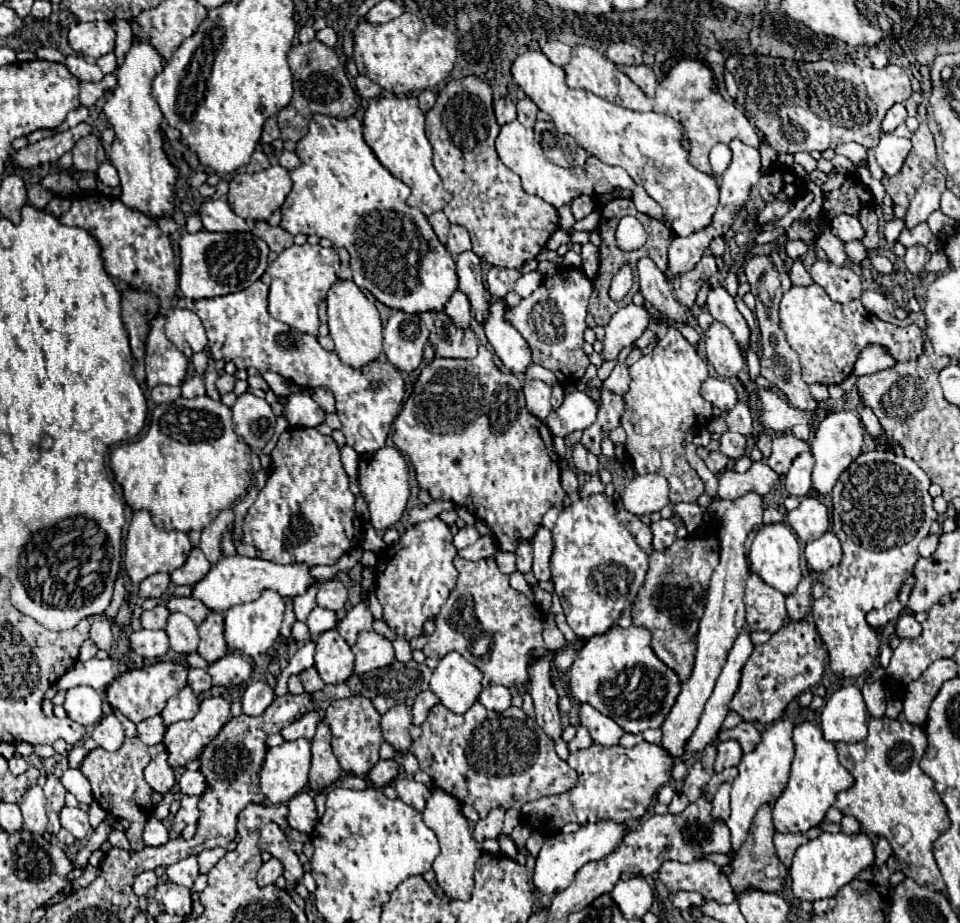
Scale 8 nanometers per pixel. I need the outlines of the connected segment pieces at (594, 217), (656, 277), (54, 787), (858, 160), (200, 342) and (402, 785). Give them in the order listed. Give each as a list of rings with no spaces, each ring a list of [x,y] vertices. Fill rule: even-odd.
[[[590,212],[586,218],[578,220],[572,230],[588,230],[588,232],[592,232],[592,230],[598,228],[598,220],[600,220],[600,214],[598,212]]]
[[[642,258],[638,262],[640,272],[640,294],[662,314],[662,320],[674,320],[680,324],[688,324],[686,308],[680,306],[674,298],[672,284],[658,270],[658,266],[650,258]]]
[[[54,774],[46,776],[44,794],[46,794],[46,800],[48,800],[48,832],[58,834],[58,830],[60,830],[58,814],[64,808],[64,794],[66,794],[66,788],[62,786],[58,776],[54,776]]]
[[[850,142],[850,144],[840,144],[840,146],[836,148],[836,154],[842,154],[842,156],[850,158],[856,166],[862,166],[862,164],[868,160],[868,150],[866,150],[862,144],[854,144],[854,142]]]
[[[170,308],[166,310],[166,318],[166,336],[186,358],[192,358],[192,354],[206,348],[208,338],[200,318],[194,312]]]
[[[414,778],[396,780],[396,782],[394,782],[394,788],[396,788],[398,798],[400,798],[402,802],[406,802],[408,806],[412,806],[412,808],[416,808],[416,810],[420,810],[420,812],[424,810],[426,800],[430,798],[430,790],[428,790],[424,784],[416,782]]]

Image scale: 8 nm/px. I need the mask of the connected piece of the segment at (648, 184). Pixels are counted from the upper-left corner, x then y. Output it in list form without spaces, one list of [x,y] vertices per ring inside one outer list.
[[[524,52],[520,54],[512,68],[510,68],[512,80],[518,84],[518,88],[546,114],[552,116],[556,130],[570,134],[588,154],[596,156],[598,160],[624,168],[634,182],[642,184],[646,192],[664,208],[664,216],[670,220],[672,230],[678,236],[688,236],[694,230],[700,230],[702,226],[708,226],[712,222],[712,216],[718,208],[718,184],[714,176],[708,176],[704,172],[698,172],[688,162],[688,138],[684,132],[684,126],[676,122],[674,118],[666,114],[656,112],[634,112],[628,108],[620,108],[588,90],[572,90],[568,88],[564,80],[564,70],[560,66],[554,66],[542,52]]]

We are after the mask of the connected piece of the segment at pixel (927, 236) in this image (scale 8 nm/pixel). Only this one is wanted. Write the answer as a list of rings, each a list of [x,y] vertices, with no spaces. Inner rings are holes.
[[[924,222],[924,224],[918,224],[918,226],[910,228],[910,230],[904,228],[900,238],[898,238],[898,242],[902,242],[906,248],[910,248],[910,246],[926,246],[932,240],[932,236],[934,234],[930,232],[928,224]]]

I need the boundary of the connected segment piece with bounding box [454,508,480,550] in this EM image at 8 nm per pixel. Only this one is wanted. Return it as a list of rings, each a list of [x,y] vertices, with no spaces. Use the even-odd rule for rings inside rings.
[[[460,508],[458,516],[462,520],[466,520],[466,526],[460,528],[460,532],[454,536],[454,546],[460,550],[460,548],[466,548],[466,546],[474,544],[480,538],[480,534],[478,534],[478,528],[476,528],[476,518],[466,508]]]

